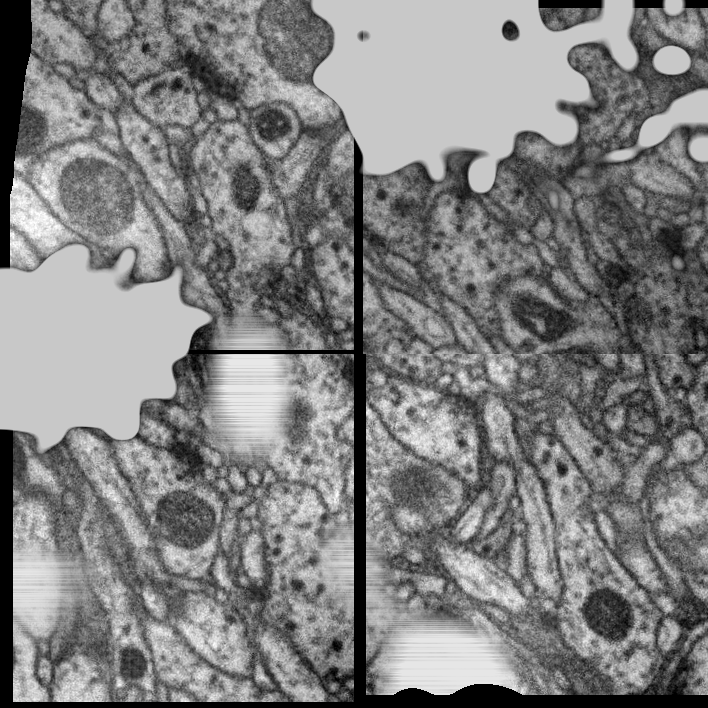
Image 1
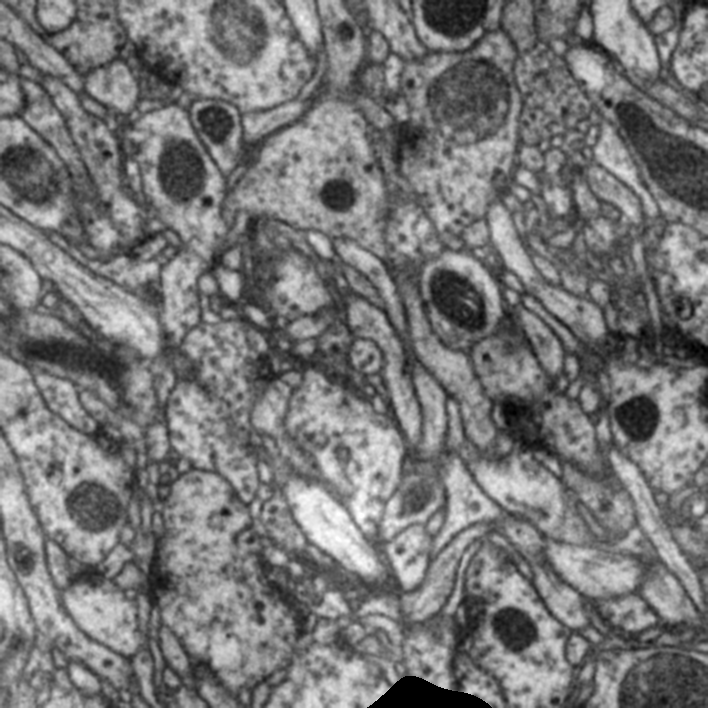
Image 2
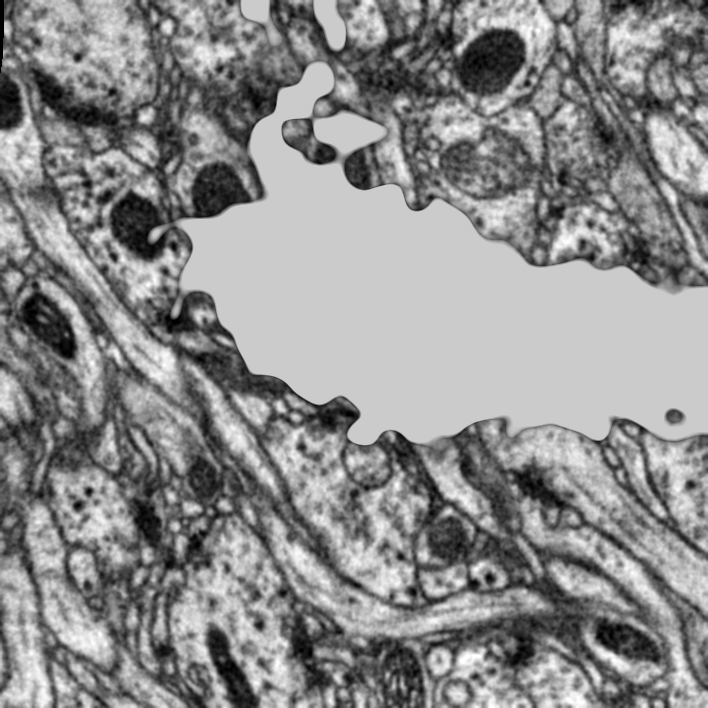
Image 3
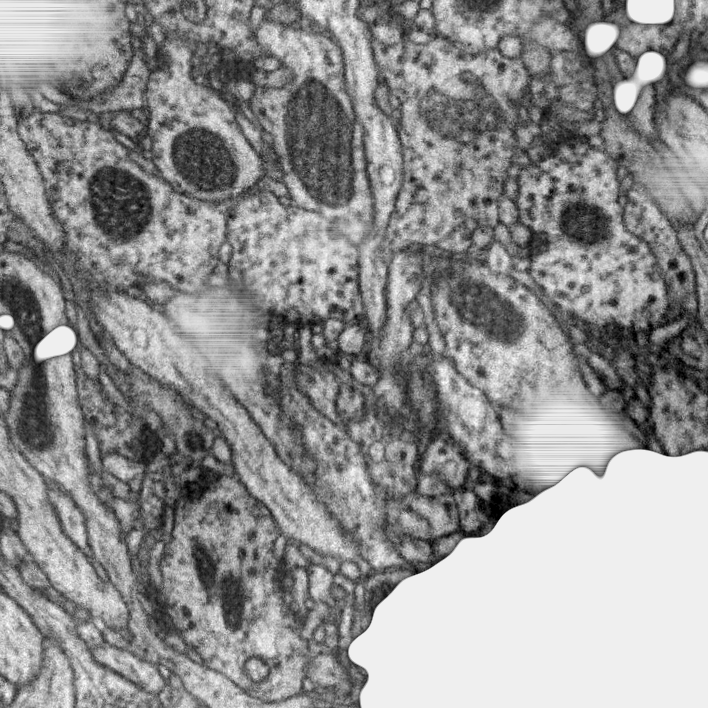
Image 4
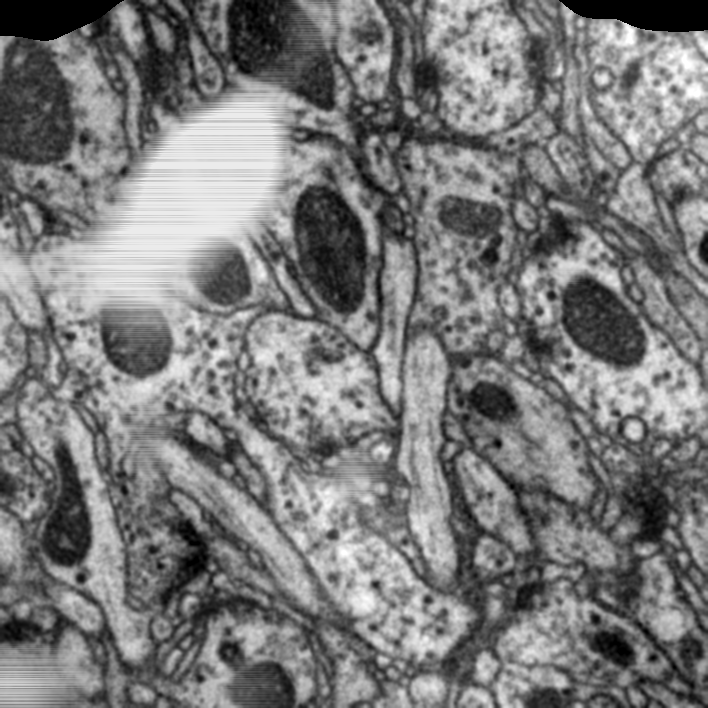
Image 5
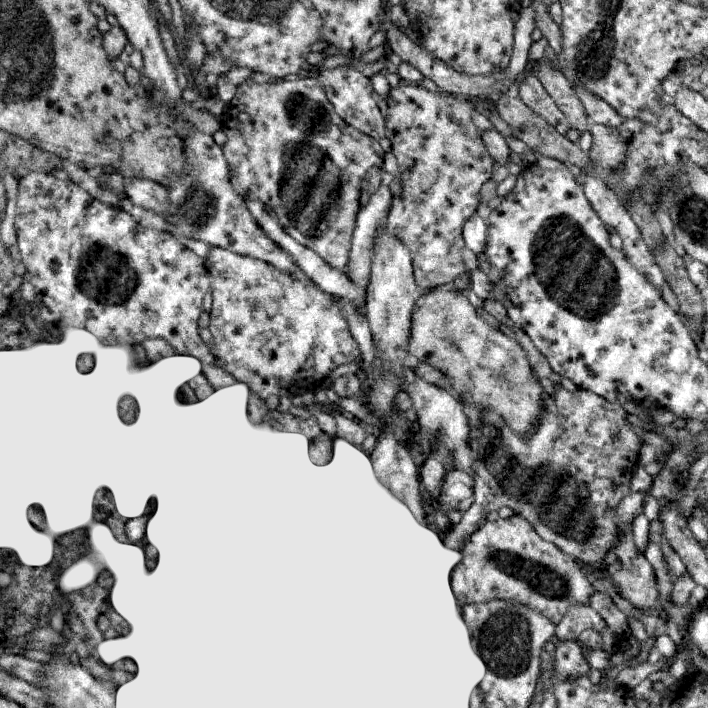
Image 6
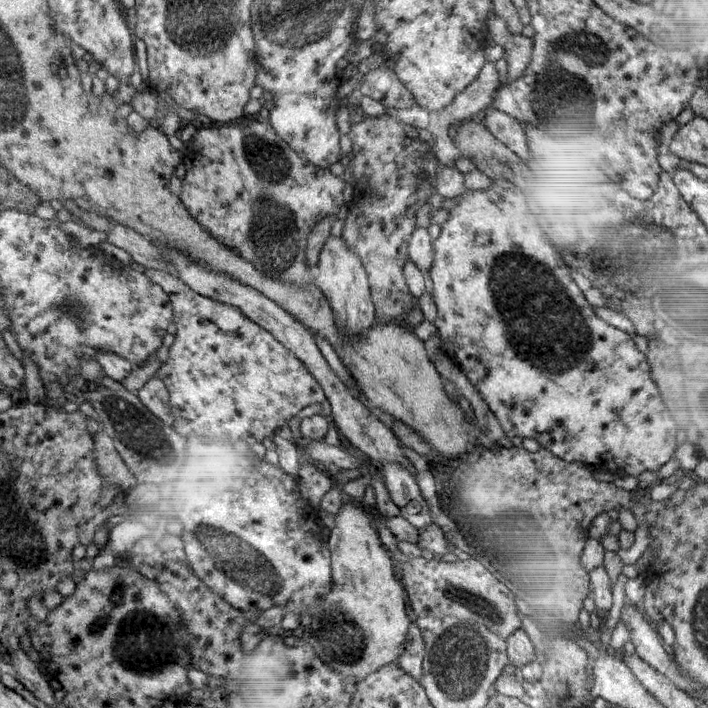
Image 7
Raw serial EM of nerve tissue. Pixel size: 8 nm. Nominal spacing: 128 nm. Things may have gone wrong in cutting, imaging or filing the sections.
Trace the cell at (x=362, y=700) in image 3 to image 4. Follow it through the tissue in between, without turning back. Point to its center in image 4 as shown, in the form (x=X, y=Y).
(x=320, y=582)

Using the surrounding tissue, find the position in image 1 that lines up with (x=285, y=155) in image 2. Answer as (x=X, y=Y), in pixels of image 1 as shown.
(x=346, y=160)

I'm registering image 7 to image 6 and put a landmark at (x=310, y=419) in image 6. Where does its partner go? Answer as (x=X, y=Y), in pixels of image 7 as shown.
(x=276, y=458)

